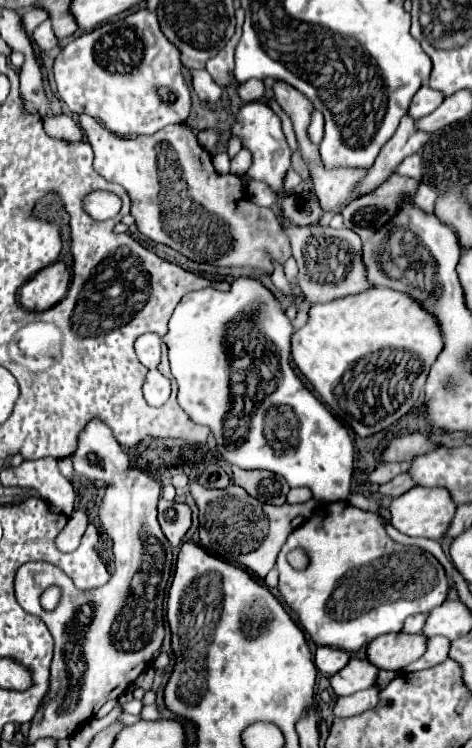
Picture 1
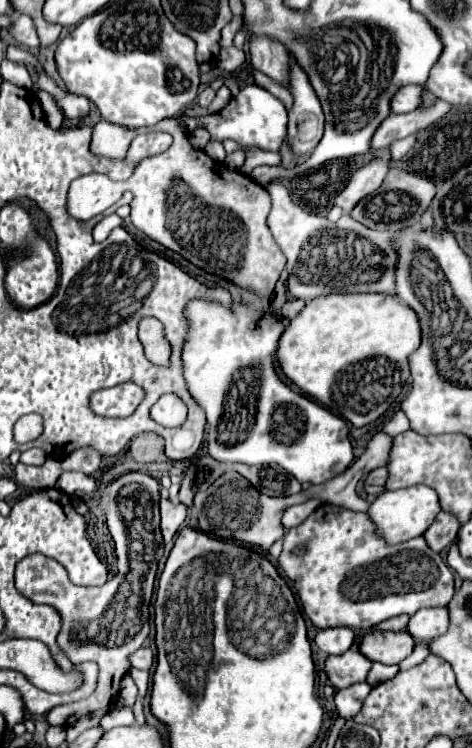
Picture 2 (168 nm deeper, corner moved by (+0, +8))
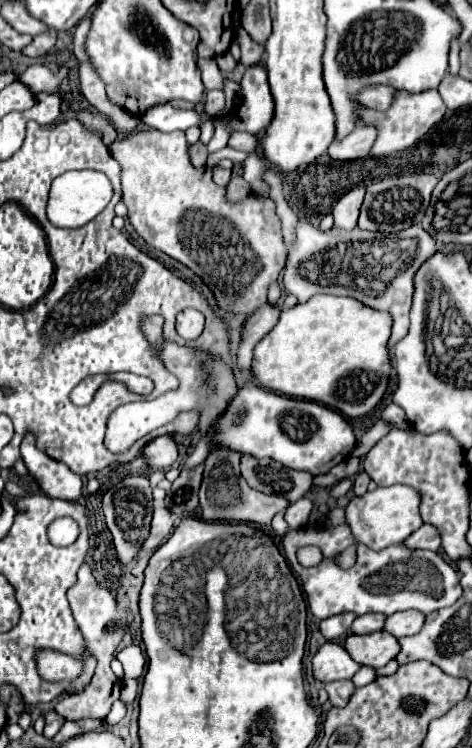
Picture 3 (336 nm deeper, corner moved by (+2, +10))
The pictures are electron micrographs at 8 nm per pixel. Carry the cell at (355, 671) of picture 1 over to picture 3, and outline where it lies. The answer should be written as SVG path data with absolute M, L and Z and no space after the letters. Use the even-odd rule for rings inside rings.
M340 642L322 644L312 664L314 664L314 678L320 682L352 678L360 670L360 664L350 658L350 654L344 650Z

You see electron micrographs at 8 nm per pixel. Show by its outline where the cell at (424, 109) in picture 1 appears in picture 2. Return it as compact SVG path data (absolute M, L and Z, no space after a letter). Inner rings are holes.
M416 86L400 88L390 100L390 112L406 114L406 112L416 110L420 104L420 94L422 94L422 88L416 88Z

